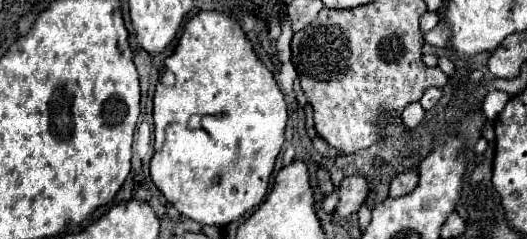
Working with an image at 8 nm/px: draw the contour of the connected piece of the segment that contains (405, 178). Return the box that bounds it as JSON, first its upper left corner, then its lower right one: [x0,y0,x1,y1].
[389,171,417,197]

